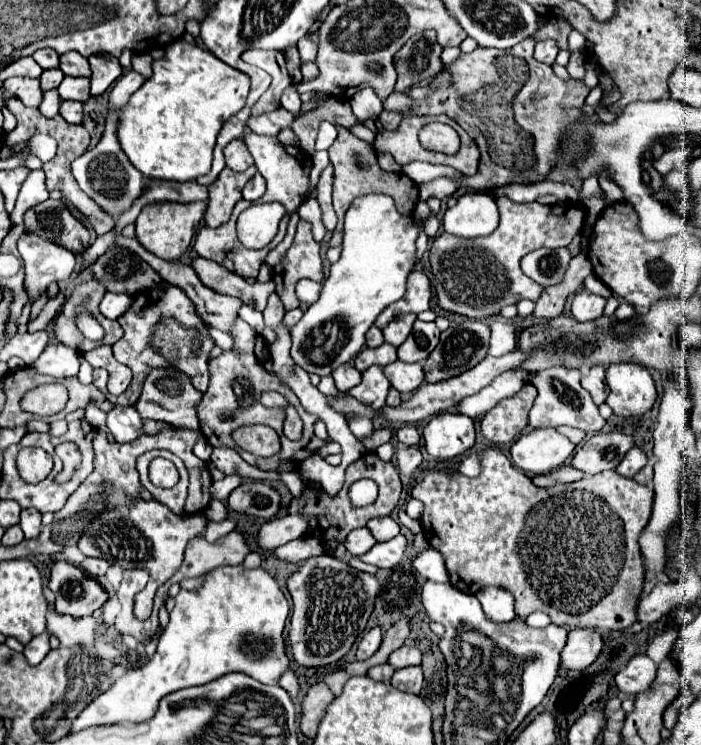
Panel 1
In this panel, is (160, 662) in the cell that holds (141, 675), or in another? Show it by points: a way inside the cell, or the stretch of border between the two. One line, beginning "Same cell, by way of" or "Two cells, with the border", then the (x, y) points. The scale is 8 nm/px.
Same cell, by way of (150, 670)

